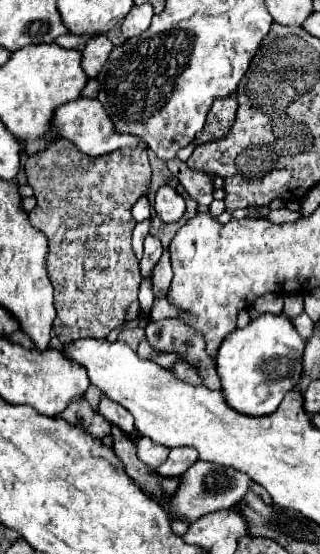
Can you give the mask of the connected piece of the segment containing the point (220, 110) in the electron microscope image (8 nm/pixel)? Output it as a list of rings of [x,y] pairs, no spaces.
[[[229,95],[225,99],[215,99],[213,107],[211,107],[211,111],[207,115],[205,127],[197,133],[195,141],[189,147],[185,147],[185,149],[181,149],[177,153],[177,157],[181,161],[187,161],[197,145],[203,145],[203,143],[217,141],[217,139],[225,137],[229,133],[233,121],[235,121],[235,113],[237,113],[237,97],[235,95]]]

